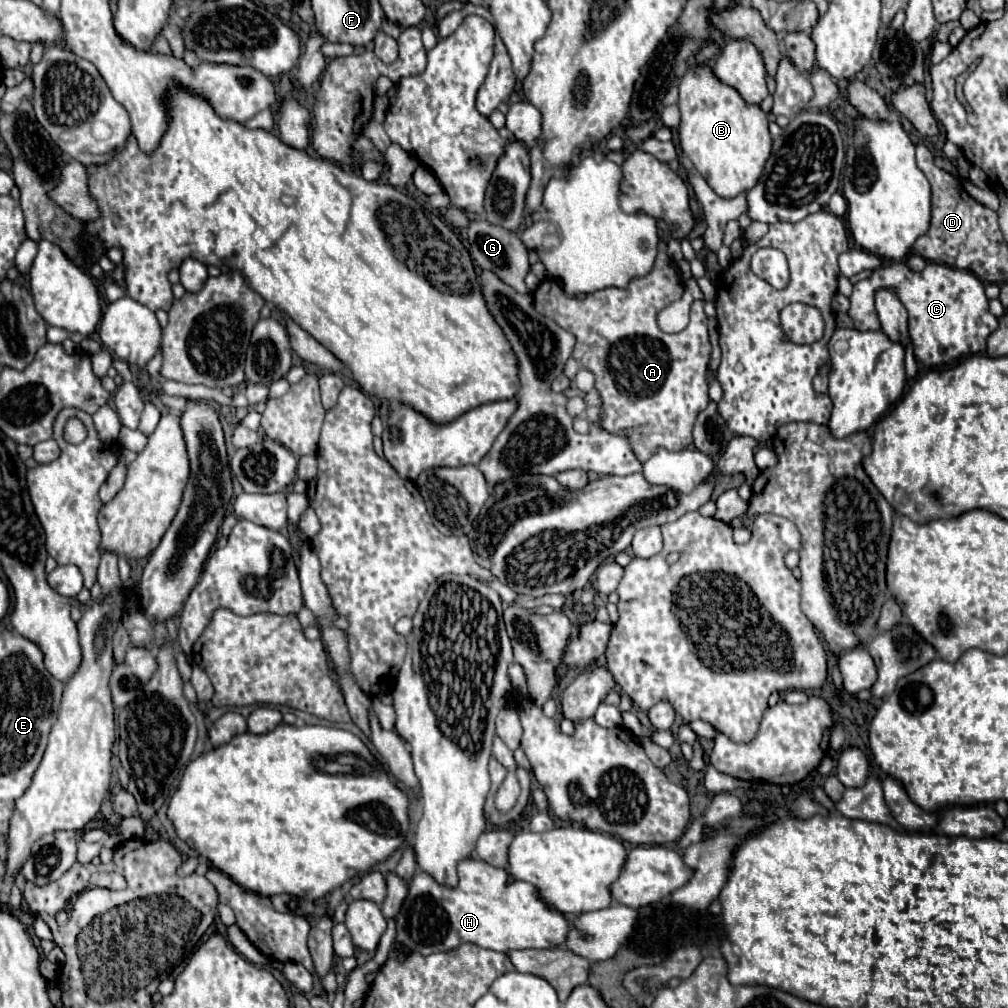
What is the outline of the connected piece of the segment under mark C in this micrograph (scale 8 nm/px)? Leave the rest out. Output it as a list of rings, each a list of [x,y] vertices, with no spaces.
[[[894,261],[876,269],[870,279],[854,285],[848,315],[856,329],[880,329],[874,309],[874,293],[880,287],[894,287],[898,291],[898,297],[910,315],[910,335],[914,339],[916,357],[928,367],[950,365],[950,361],[960,359],[960,355],[986,351],[986,339],[998,327],[998,317],[988,311],[984,285],[974,273],[940,263],[928,263],[924,271],[914,273],[904,263]]]

